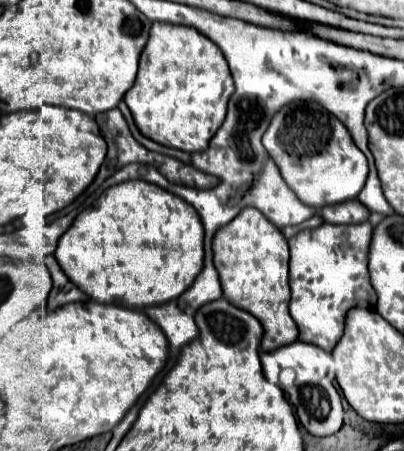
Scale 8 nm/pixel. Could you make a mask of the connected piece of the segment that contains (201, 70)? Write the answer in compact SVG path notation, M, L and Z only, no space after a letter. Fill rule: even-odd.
M156 21L140 57L136 83L124 101L130 105L134 123L142 135L166 147L196 153L206 151L222 125L232 93L234 81L216 43L194 27Z

